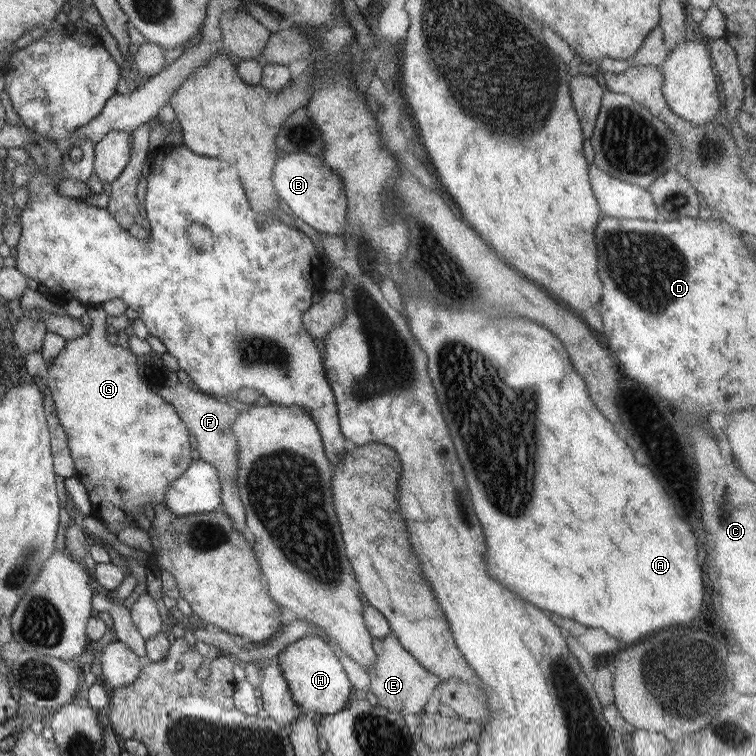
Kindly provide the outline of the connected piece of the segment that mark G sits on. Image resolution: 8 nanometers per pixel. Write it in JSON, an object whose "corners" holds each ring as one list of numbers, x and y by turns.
{"corners":[[87,306,86,313,90,318,90,328,83,336,66,341,63,349,61,349,61,352,55,357,51,365,45,363,39,351,27,354,25,358,25,370,27,370,27,375,30,380,39,378,43,386,45,386,47,390,50,390,49,394,51,394,51,400,54,402,53,406,55,406,57,420,68,440,70,457,73,459,74,469,76,470,75,478,79,480,79,483,81,483,87,492,91,507,90,516,96,518,96,520,100,520,100,522,105,522,107,530,114,532,114,530,118,530,118,528,122,526,123,522,135,523,137,515,140,514,140,512,145,512,145,504,153,505,154,503,163,503,167,487,169,487,173,481,179,479,179,476,187,470,187,467,193,460,191,459,188,430,170,404,165,402,159,395,155,395,151,392,139,378,137,374,137,357,135,357,129,349,123,349,117,345,111,346,105,339,106,331,104,323,106,322,106,312,100,306]]}

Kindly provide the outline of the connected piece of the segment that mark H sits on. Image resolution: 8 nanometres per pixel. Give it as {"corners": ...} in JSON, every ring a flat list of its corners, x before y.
{"corners":[[305,635,278,654,278,667,291,700,304,712,331,715,343,710,354,696,352,685,339,664,338,656,319,636]]}

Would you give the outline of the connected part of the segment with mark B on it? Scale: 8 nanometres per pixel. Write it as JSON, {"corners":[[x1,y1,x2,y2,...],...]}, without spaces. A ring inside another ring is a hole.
{"corners":[[295,152,281,157,274,164,270,179,279,198,301,222,305,222,313,230,340,237,348,230,347,199,343,181,320,156]]}

